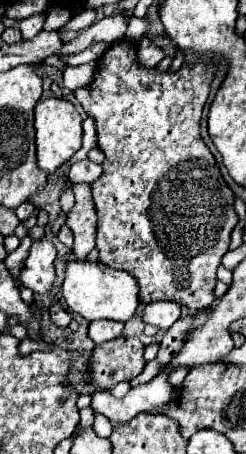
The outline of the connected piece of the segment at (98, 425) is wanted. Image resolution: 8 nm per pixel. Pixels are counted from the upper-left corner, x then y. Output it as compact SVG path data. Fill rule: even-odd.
M97 412L95 413L93 429L98 436L103 438L109 438L113 430L113 428L111 428L110 421L104 415Z

